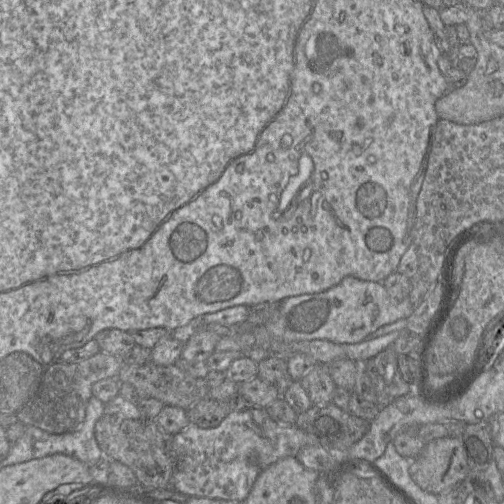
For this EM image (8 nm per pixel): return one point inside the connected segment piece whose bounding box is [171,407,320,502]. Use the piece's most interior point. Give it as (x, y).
(223, 462)

